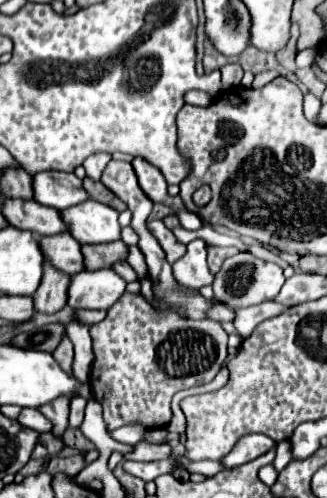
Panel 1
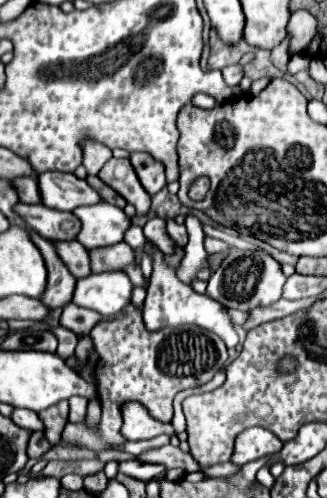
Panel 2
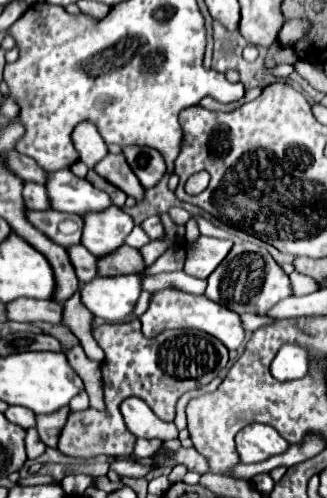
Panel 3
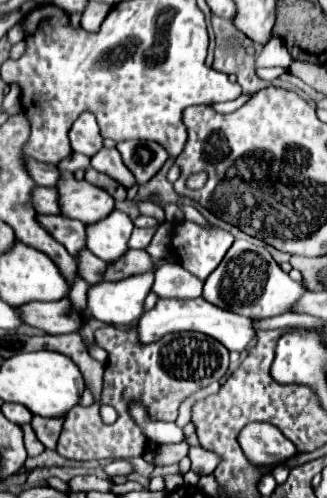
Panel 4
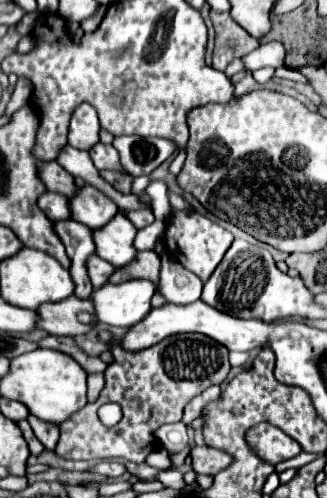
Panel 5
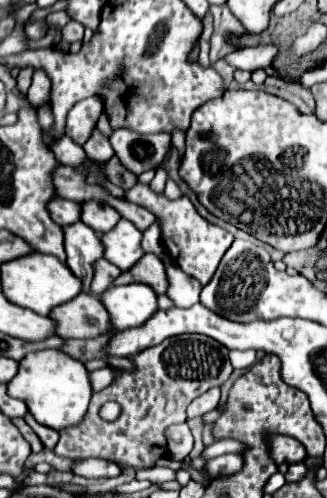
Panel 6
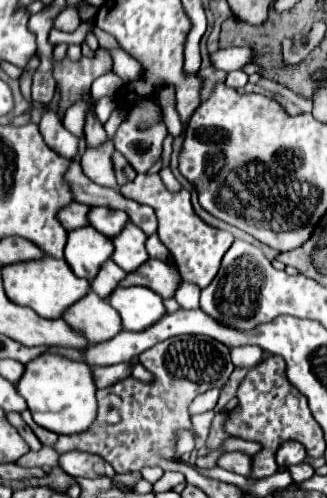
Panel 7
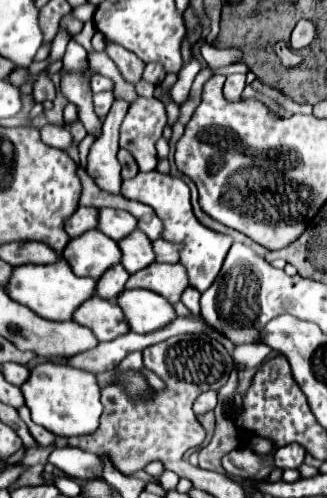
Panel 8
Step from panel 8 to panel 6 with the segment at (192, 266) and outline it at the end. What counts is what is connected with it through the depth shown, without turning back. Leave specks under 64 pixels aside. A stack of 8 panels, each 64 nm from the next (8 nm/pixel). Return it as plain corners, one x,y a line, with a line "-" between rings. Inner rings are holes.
136,182
130,190
124,192
124,198
130,200
130,202
134,202
134,204
140,204
140,206
148,208
150,212
154,212
154,216
160,222
160,234
162,234
164,246
168,248
170,256
176,258
176,264
188,276
196,278
202,286
206,286
212,280
212,276
214,276
214,272
216,272
216,268
218,268
224,252
230,248
230,244
234,240
232,234
226,232
224,228
216,226
216,224
206,222
196,212
196,208
192,206
192,202
190,202
188,196
180,196
178,200
168,200
164,194
154,192
150,188
150,184

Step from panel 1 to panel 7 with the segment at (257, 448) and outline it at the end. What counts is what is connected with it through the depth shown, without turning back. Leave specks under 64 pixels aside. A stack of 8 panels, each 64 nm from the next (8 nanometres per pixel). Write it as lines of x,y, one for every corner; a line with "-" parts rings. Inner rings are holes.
284,442
276,452
276,464
280,468
290,468
294,464
300,464
304,462
304,458
306,458
306,450
300,442

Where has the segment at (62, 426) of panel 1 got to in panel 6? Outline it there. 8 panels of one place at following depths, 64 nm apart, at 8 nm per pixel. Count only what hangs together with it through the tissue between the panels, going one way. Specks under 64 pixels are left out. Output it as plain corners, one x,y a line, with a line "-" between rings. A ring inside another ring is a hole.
26,414
24,420
26,420
28,426
36,432
36,436
42,440
42,444
44,444
46,448
52,450
52,448
56,446
56,442
58,442
58,432
54,432
52,428
46,428
46,426
42,426
42,424
38,424
30,414

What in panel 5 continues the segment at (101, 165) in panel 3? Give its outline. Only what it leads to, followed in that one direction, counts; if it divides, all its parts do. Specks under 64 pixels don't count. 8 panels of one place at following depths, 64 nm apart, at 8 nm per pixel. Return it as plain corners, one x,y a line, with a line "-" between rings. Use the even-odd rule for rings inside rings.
98,142
88,152
90,152
90,158
98,170
122,170
120,160
118,160
118,152
114,150
114,146

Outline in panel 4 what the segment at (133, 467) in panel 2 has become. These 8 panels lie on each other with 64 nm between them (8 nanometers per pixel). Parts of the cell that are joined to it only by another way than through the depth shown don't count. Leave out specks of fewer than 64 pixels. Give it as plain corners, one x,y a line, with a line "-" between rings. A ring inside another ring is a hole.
112,460
104,466
104,472
112,478
112,476
128,476
132,472
132,464
128,460

